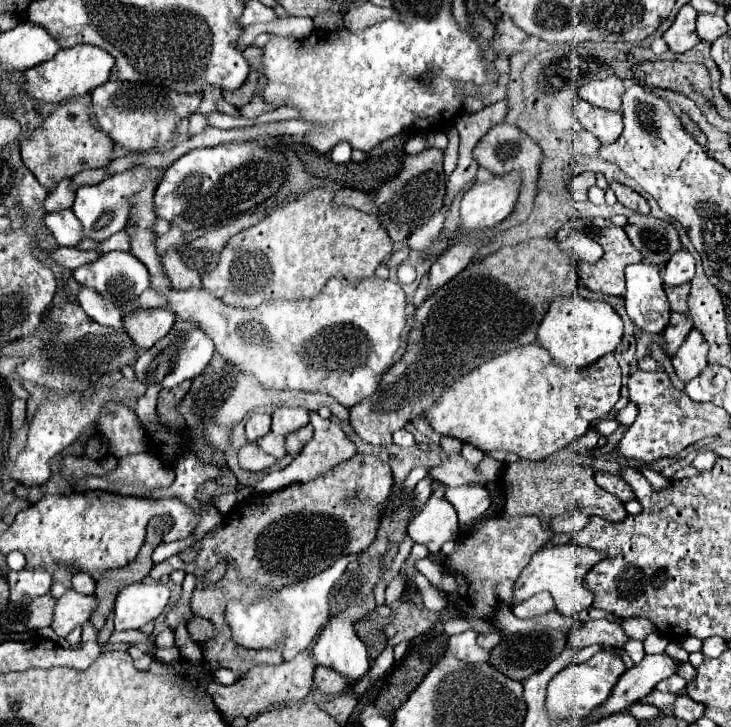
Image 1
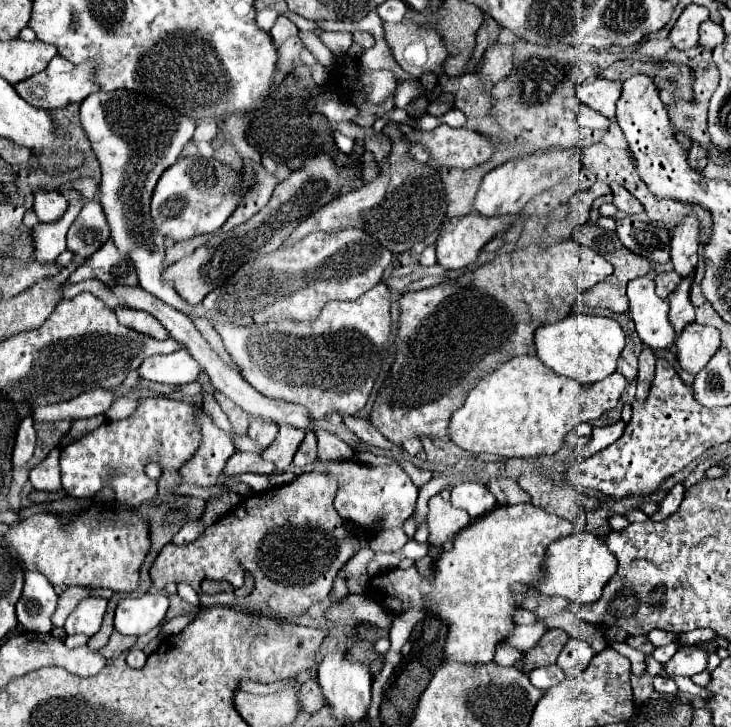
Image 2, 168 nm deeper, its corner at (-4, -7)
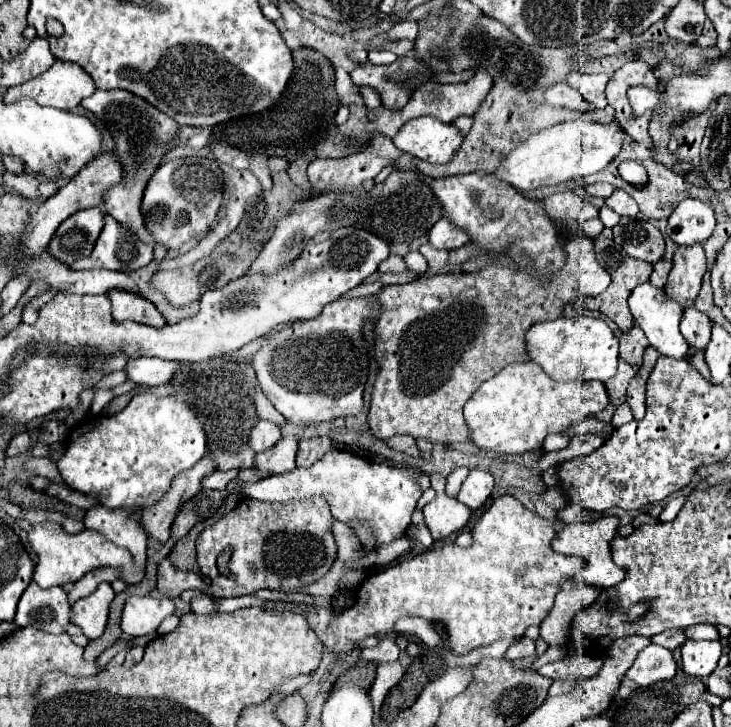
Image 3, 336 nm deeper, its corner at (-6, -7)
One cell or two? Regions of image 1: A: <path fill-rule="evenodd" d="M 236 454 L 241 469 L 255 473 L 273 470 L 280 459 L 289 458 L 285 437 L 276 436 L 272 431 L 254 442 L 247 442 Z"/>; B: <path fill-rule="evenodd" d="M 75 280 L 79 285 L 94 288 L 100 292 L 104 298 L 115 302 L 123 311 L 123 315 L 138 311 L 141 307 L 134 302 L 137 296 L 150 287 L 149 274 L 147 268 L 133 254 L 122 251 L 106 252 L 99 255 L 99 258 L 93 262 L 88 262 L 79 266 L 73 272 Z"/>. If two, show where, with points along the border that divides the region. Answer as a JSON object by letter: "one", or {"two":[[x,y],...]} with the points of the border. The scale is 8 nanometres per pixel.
{"A":{"two":[[253,442],[266,452],[278,460]]},"B":"one"}

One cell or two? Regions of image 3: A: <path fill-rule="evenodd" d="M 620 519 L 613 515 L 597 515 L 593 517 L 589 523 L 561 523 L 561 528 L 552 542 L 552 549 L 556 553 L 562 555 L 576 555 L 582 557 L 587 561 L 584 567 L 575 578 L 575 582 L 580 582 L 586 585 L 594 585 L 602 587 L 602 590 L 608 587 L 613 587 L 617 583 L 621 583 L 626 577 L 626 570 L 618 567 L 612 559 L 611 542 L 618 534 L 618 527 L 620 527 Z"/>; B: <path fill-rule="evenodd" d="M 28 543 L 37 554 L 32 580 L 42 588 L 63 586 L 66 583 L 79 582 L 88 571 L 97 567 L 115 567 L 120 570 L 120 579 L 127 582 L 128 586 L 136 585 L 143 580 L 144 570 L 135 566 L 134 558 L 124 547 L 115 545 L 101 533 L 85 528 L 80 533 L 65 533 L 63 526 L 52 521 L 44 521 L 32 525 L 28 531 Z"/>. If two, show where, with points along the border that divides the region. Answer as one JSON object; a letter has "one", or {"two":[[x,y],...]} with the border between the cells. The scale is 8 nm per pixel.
{"A":"one","B":"one"}

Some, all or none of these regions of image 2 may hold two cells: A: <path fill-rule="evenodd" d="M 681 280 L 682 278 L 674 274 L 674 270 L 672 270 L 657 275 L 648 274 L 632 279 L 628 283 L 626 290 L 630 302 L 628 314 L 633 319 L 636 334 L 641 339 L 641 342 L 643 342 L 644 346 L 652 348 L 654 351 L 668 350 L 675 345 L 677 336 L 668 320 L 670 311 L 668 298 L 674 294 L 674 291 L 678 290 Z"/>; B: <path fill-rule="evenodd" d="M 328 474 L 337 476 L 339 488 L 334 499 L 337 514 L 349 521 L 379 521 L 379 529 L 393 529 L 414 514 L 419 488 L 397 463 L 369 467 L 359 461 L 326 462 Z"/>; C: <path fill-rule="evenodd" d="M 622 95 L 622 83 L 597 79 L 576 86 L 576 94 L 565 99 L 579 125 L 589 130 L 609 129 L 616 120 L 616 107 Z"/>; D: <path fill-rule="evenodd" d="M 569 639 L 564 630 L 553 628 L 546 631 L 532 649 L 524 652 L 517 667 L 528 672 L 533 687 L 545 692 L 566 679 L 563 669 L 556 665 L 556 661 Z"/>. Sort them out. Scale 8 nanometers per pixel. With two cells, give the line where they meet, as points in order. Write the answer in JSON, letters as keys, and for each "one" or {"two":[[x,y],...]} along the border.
{"A":{"two":[[654,275],[655,292],[661,298],[667,300]]},"B":"one","C":{"two":[[574,95],[593,108],[611,120]]},"D":{"two":[[555,664],[538,666],[528,672]]}}

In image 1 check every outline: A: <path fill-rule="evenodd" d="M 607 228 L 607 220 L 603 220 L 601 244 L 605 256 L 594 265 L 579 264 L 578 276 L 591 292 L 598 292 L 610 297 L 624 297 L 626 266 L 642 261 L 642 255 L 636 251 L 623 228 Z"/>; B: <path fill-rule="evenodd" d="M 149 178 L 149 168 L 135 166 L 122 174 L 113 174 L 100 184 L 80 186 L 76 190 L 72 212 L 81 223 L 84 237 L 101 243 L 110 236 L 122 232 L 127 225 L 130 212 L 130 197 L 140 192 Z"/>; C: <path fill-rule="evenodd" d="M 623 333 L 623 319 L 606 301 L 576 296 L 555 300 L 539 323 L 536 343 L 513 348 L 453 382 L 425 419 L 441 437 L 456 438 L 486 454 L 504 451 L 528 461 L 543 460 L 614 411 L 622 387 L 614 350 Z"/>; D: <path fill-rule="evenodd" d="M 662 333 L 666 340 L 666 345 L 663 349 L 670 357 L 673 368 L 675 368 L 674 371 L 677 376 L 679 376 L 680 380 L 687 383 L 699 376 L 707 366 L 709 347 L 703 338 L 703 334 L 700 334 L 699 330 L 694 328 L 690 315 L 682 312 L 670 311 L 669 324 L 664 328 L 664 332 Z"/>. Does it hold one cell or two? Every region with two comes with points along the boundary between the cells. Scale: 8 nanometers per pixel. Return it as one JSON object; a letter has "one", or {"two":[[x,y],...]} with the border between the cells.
{"A":"one","B":"one","C":{"two":[[536,343],[556,363],[573,370],[581,370],[607,353],[613,353]]},"D":{"two":[[693,328],[688,332],[672,357]]}}

